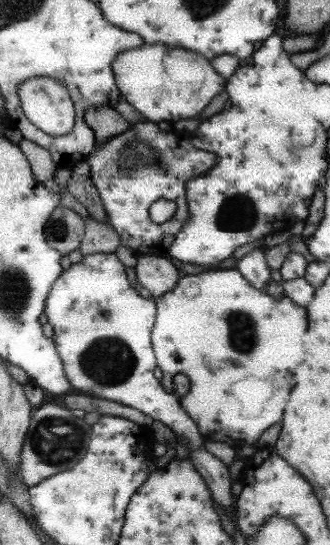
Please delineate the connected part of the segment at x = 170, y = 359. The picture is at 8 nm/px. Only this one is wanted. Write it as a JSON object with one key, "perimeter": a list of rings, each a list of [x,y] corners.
{"perimeter":[[[236,267],[211,269],[200,274],[183,274],[176,287],[157,300],[157,323],[153,329],[152,341],[153,347],[157,345],[157,365],[161,365],[165,375],[161,377],[161,383],[165,385],[165,389],[169,389],[169,393],[173,393],[173,375],[185,373],[191,381],[191,391],[181,401],[185,401],[183,405],[185,411],[189,409],[189,417],[193,417],[193,421],[201,425],[201,433],[205,433],[205,437],[209,437],[211,441],[227,443],[233,449],[241,445],[256,445],[263,431],[269,425],[279,423],[283,417],[289,393],[295,387],[289,367],[303,363],[305,359],[305,325],[307,313],[303,307],[297,307],[297,303],[291,301],[286,294],[277,299],[264,290],[257,289]]]}

